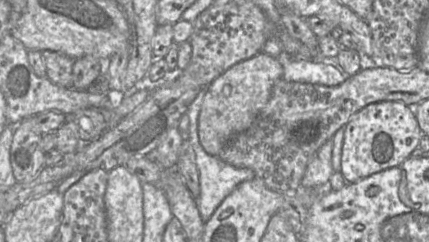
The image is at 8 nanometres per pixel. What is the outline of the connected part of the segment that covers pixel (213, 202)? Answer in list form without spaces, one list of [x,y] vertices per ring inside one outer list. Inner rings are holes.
[[[202,88],[195,97],[195,99],[192,101],[192,103],[189,105],[186,112],[186,114],[189,116],[189,128],[186,135],[184,135],[184,139],[186,138],[189,140],[196,155],[196,164],[199,171],[199,185],[200,185],[200,193],[199,197],[196,200],[196,204],[204,223],[211,218],[211,216],[219,207],[219,205],[234,190],[234,188],[238,184],[255,178],[255,174],[252,170],[247,168],[239,168],[227,164],[217,156],[209,155],[202,148],[198,137],[198,119],[201,110],[201,105],[205,95],[206,95],[206,88]]]

